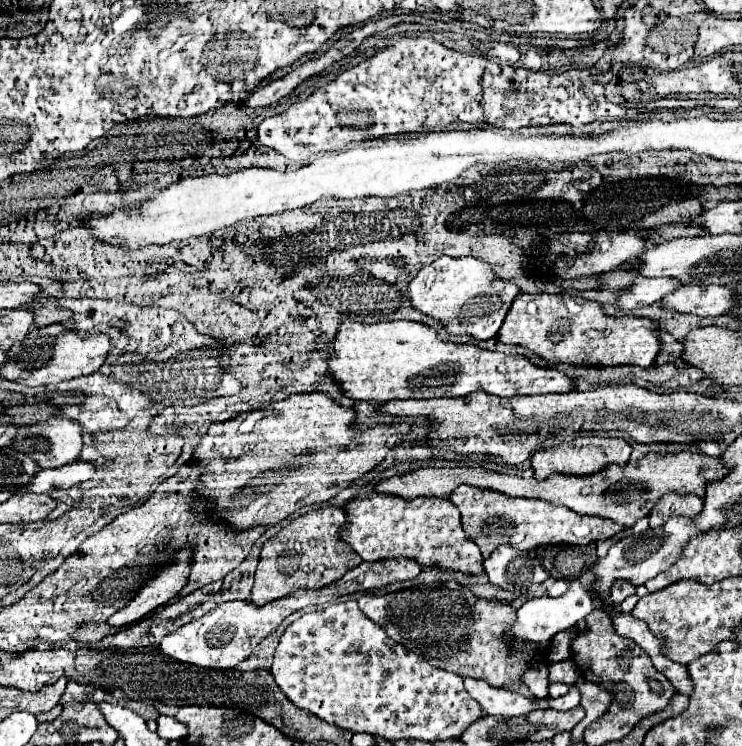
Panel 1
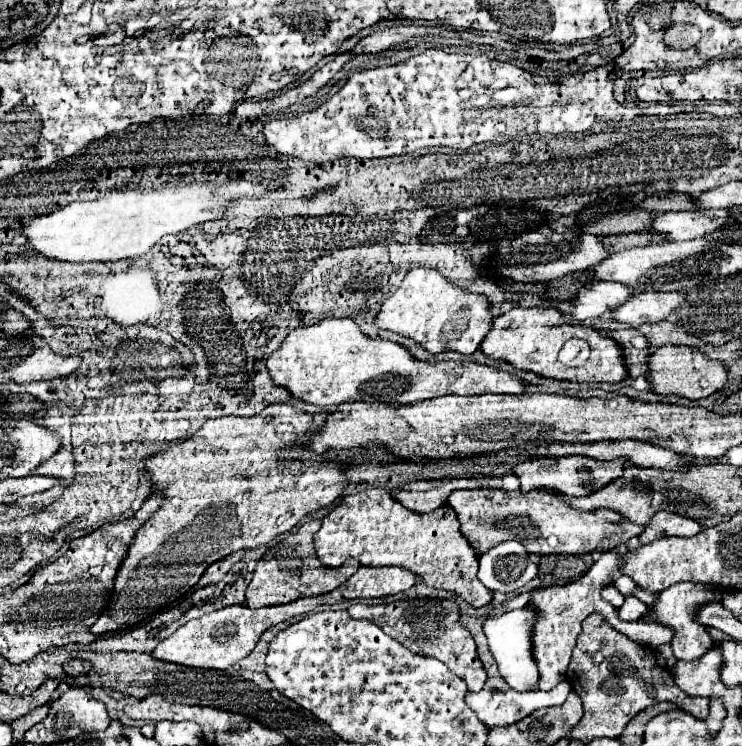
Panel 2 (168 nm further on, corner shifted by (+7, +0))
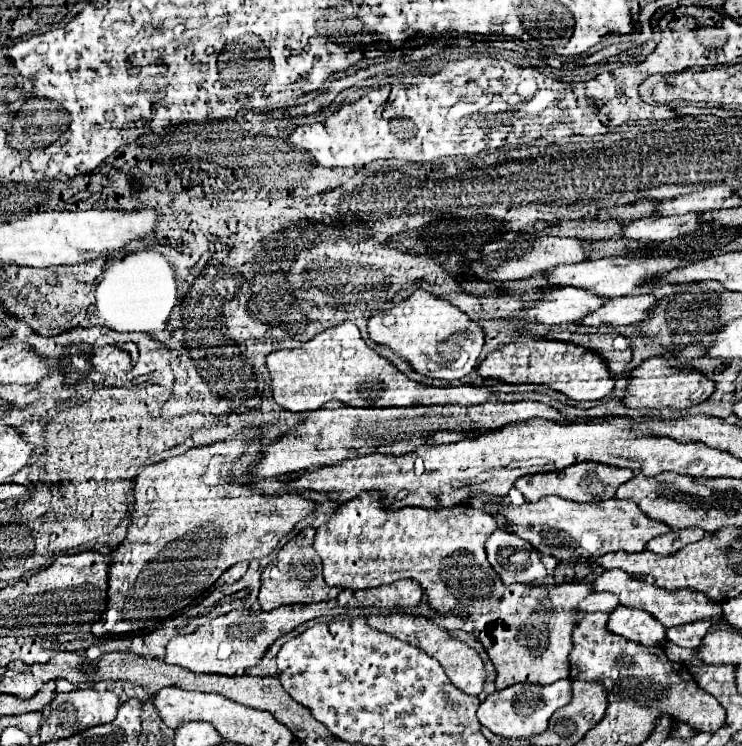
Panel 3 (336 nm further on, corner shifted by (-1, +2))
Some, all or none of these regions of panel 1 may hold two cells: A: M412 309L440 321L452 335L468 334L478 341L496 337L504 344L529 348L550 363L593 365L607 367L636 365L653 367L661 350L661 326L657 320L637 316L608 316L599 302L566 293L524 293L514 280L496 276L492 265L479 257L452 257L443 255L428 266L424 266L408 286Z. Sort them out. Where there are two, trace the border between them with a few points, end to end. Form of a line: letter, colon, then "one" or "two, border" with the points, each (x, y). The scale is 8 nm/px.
A: two, border (522, 292), (514, 299), (506, 312), (496, 336)

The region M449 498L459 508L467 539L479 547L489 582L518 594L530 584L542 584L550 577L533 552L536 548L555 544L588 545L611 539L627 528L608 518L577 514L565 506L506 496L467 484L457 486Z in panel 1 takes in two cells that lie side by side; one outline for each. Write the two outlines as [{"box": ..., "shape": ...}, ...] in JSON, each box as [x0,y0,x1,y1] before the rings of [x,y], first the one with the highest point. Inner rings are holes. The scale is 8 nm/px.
[{"box":[449,484,627,559],"shape":[[[467,484],[457,486],[449,498],[459,508],[467,539],[475,542],[483,559],[489,558],[501,545],[521,551],[534,551],[538,547],[555,544],[588,545],[590,542],[611,539],[627,528],[608,518],[577,514],[565,506],[538,499],[506,496]]]},{"box":[483,545,550,594],"shape":[[[509,545],[498,546],[489,558],[484,559],[483,566],[491,584],[518,594],[530,584],[542,584],[550,577],[547,571],[543,569],[543,565],[541,565],[535,552],[521,551]]]}]

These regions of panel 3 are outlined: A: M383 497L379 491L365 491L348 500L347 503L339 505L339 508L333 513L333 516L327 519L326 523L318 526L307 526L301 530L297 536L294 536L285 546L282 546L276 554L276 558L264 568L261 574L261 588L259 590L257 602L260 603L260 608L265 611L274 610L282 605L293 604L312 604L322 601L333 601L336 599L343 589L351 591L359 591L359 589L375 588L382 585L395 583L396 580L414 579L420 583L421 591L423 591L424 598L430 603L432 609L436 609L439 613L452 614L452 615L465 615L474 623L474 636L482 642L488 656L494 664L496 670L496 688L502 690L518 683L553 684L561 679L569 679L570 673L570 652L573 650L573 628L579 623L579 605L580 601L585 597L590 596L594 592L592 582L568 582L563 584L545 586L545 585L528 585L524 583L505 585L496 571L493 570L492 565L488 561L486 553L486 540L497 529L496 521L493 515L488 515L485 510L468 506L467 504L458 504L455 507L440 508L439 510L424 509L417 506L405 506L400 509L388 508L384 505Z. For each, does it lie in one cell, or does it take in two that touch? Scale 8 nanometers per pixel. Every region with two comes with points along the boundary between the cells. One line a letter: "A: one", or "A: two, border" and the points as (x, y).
A: two, border (316, 526), (312, 546), (319, 556), (322, 576), (331, 586), (343, 588)

